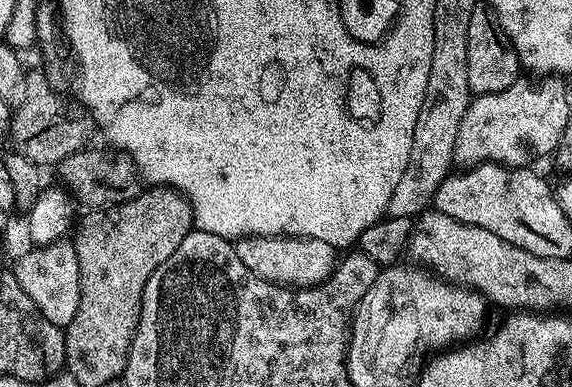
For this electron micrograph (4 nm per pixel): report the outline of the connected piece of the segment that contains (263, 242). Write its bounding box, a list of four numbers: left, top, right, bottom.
[235,235,337,286]

